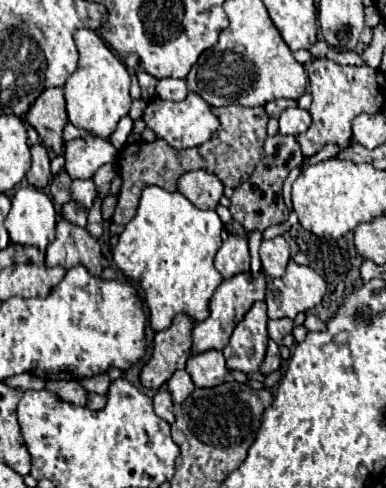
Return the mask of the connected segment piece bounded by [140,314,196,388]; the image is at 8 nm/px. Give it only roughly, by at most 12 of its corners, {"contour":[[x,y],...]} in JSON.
{"contour":[[188,314],[156,334],[140,374],[146,388],[164,386],[192,356]]}

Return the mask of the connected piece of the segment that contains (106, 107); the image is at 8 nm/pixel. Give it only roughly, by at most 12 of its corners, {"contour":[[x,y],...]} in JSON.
{"contour":[[76,30],[68,120],[110,138],[132,102],[130,74],[94,30]]}

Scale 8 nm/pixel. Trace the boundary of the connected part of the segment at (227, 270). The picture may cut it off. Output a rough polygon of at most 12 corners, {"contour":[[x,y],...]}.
{"contour":[[228,236],[216,254],[222,278],[250,270],[246,236]]}

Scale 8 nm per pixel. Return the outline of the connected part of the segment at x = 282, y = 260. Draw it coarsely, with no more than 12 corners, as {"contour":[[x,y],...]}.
{"contour":[[282,236],[260,244],[262,268],[270,278],[284,276],[290,260]]}

